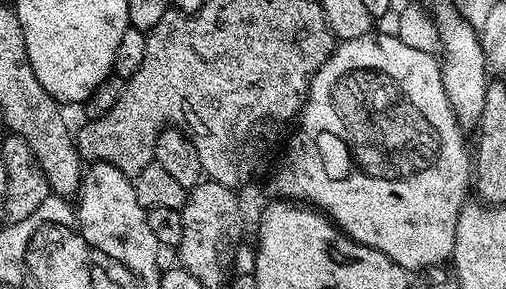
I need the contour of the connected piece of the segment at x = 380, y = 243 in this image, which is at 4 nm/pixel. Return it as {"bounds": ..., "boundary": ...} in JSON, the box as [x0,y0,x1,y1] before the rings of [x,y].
{"bounds":[275,33,473,273],"boundary":[[[372,33],[356,39],[342,40],[321,65],[319,72],[312,77],[311,88],[307,91],[307,101],[298,116],[298,123],[299,132],[295,135],[295,148],[284,157],[283,164],[275,171],[275,187],[283,194],[280,196],[284,200],[298,201],[322,211],[353,242],[385,253],[385,257],[401,265],[408,273],[435,267],[446,259],[448,262],[454,256],[457,221],[464,203],[469,199],[467,190],[471,191],[473,187],[473,155],[469,150],[469,143],[463,140],[464,128],[451,108],[443,84],[443,68],[434,54],[405,45],[395,33]]]}

